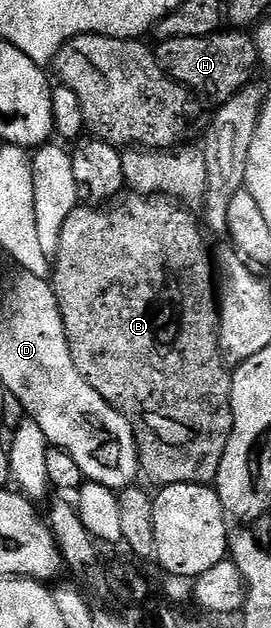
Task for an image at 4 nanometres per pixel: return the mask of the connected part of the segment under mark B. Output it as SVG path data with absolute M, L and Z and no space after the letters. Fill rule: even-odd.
M132 192L113 201L107 208L101 208L96 204L88 205L92 206L78 205L62 225L60 250L50 277L52 290L58 300L70 356L74 360L74 368L82 372L90 388L94 388L94 392L98 392L102 400L109 402L131 424L132 434L136 437L136 455L140 457L143 477L148 477L156 488L174 484L202 486L215 483L228 437L232 434L232 375L223 356L220 355L218 286L217 283L216 286L212 283L212 258L208 255L207 244L204 243L205 231L197 215L195 218L192 215L195 213L187 205L167 196L145 196Z

